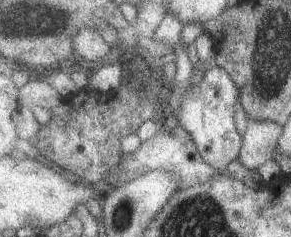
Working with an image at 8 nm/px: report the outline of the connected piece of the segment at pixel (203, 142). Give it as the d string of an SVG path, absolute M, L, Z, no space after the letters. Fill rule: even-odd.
M213 63L194 87L194 91L184 97L182 101L184 105L178 109L180 111L178 126L192 137L195 147L202 153L204 160L214 165L218 173L226 172L226 167L240 156L243 148L243 136L238 133L234 121L238 89L230 73Z

